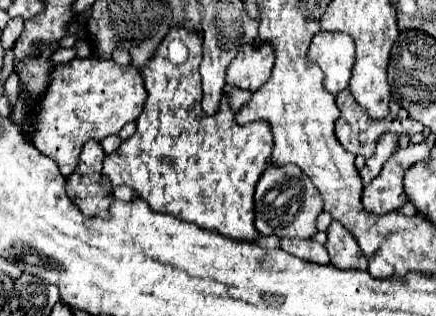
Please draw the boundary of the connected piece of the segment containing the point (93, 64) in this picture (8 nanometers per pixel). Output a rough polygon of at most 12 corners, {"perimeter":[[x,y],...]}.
{"perimeter":[[57,64],[31,128],[67,178],[143,110],[133,64]]}

